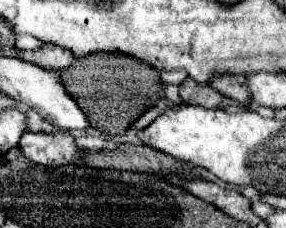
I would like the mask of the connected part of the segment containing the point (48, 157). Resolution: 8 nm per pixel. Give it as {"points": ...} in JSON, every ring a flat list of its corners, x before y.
{"points":[[25,133,19,141,19,147,31,161,41,165,77,163,81,153,81,149,75,145,75,139,65,133]]}

